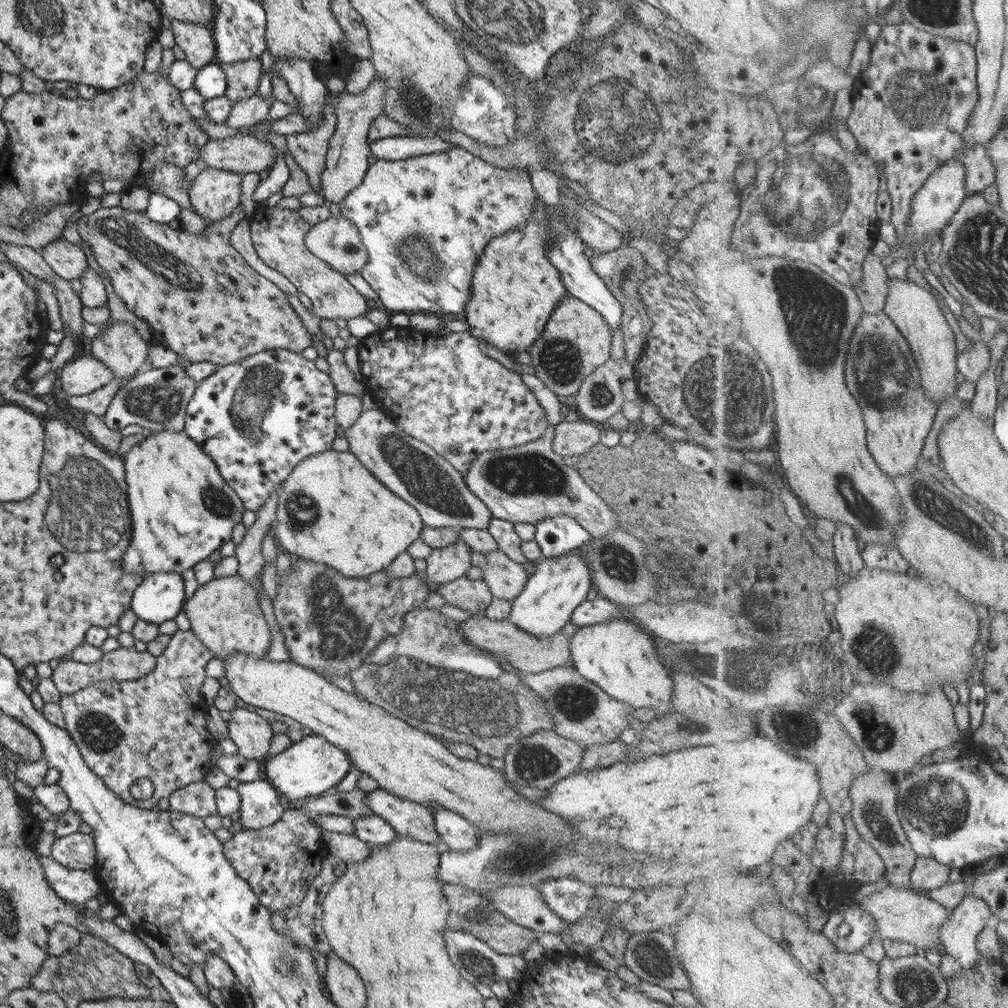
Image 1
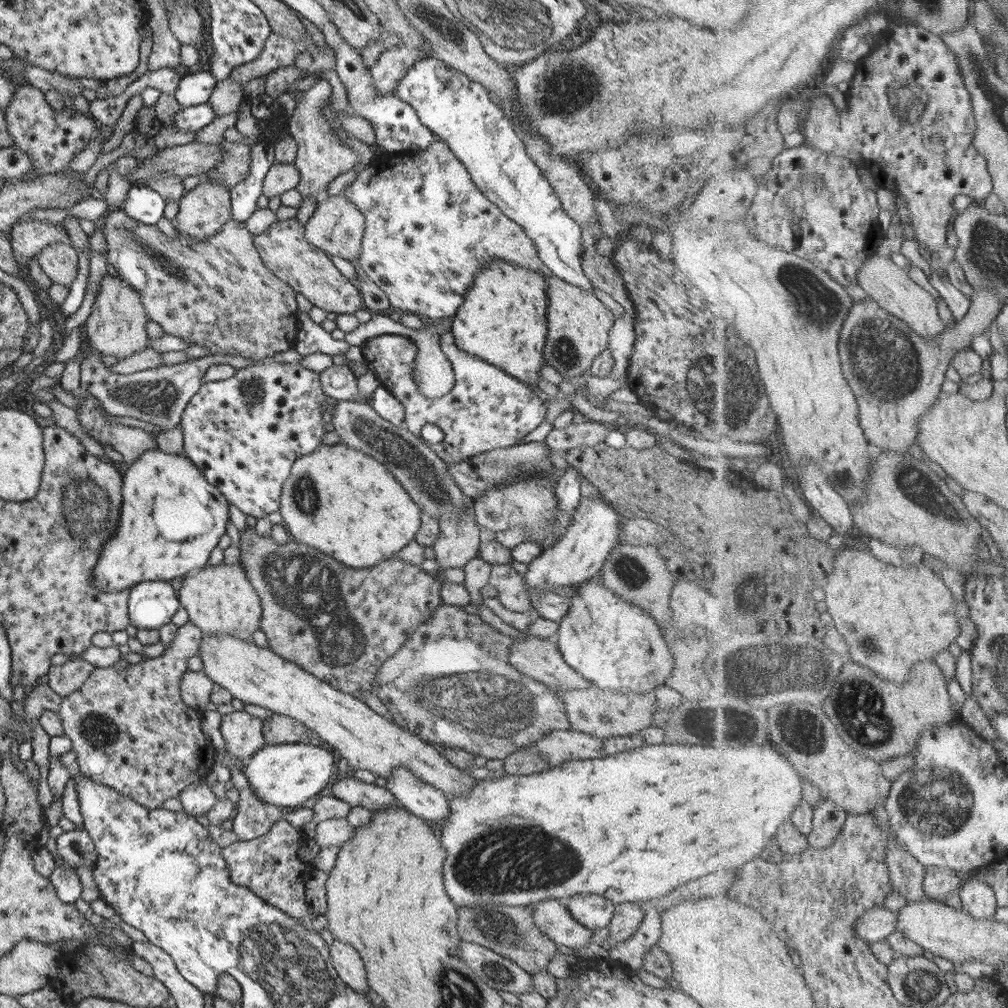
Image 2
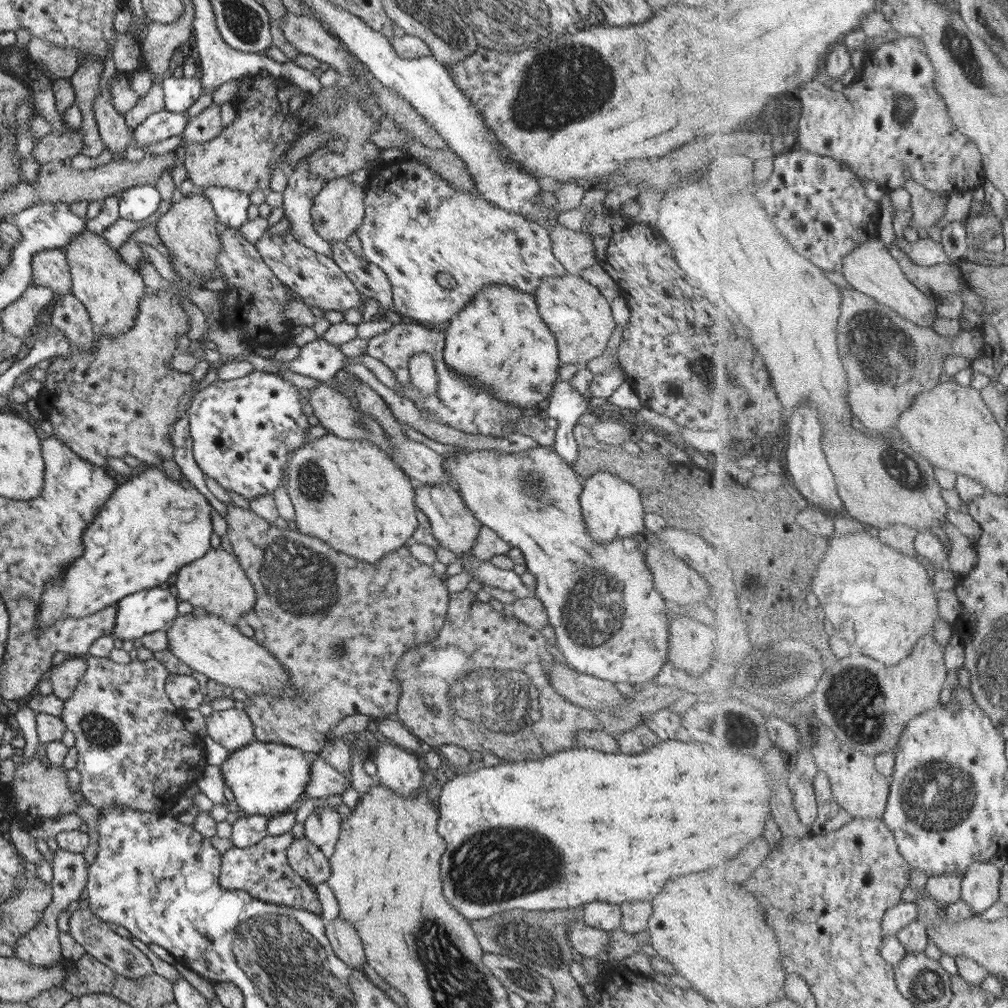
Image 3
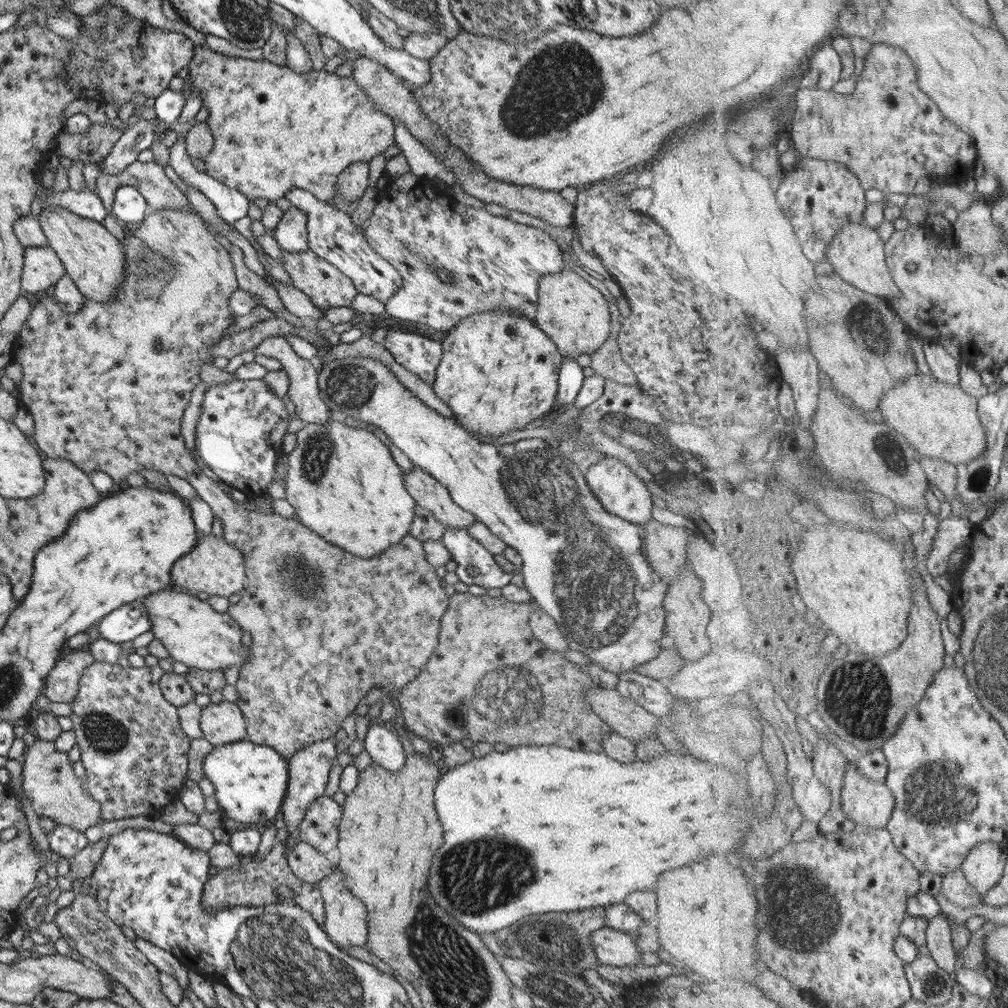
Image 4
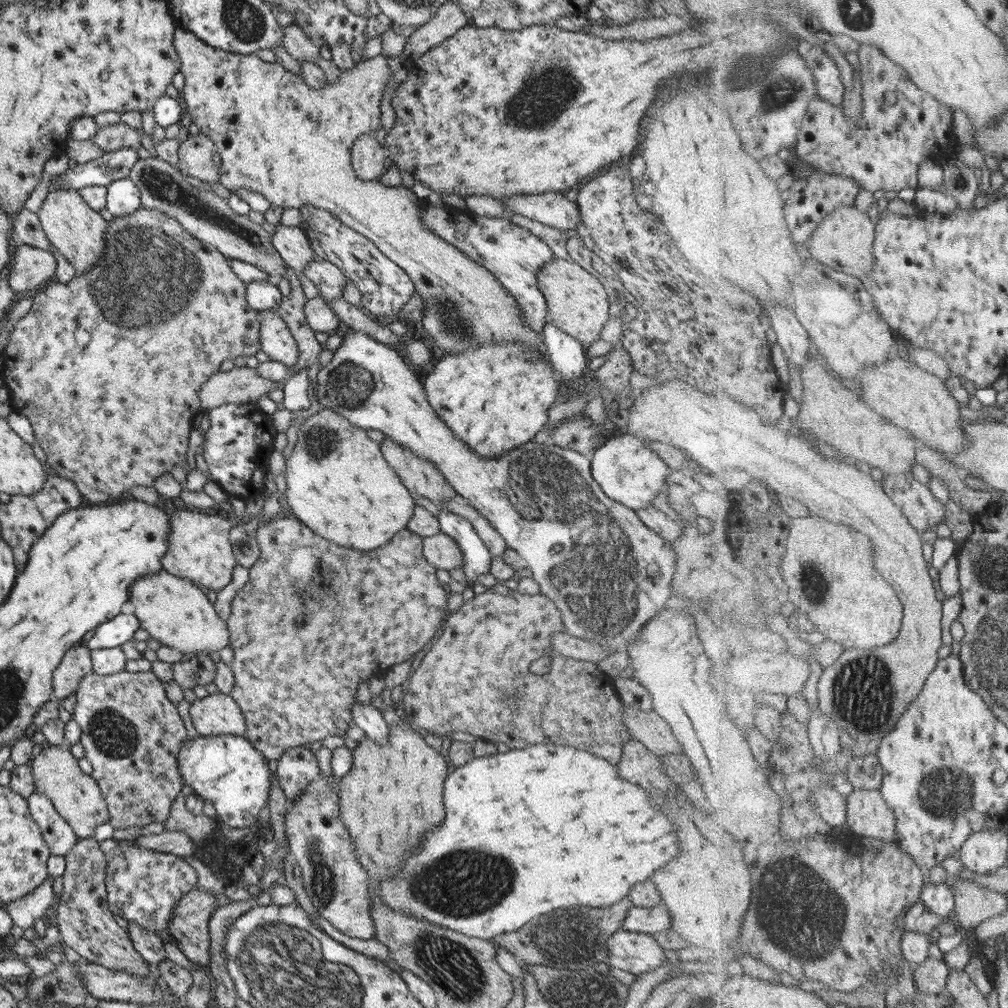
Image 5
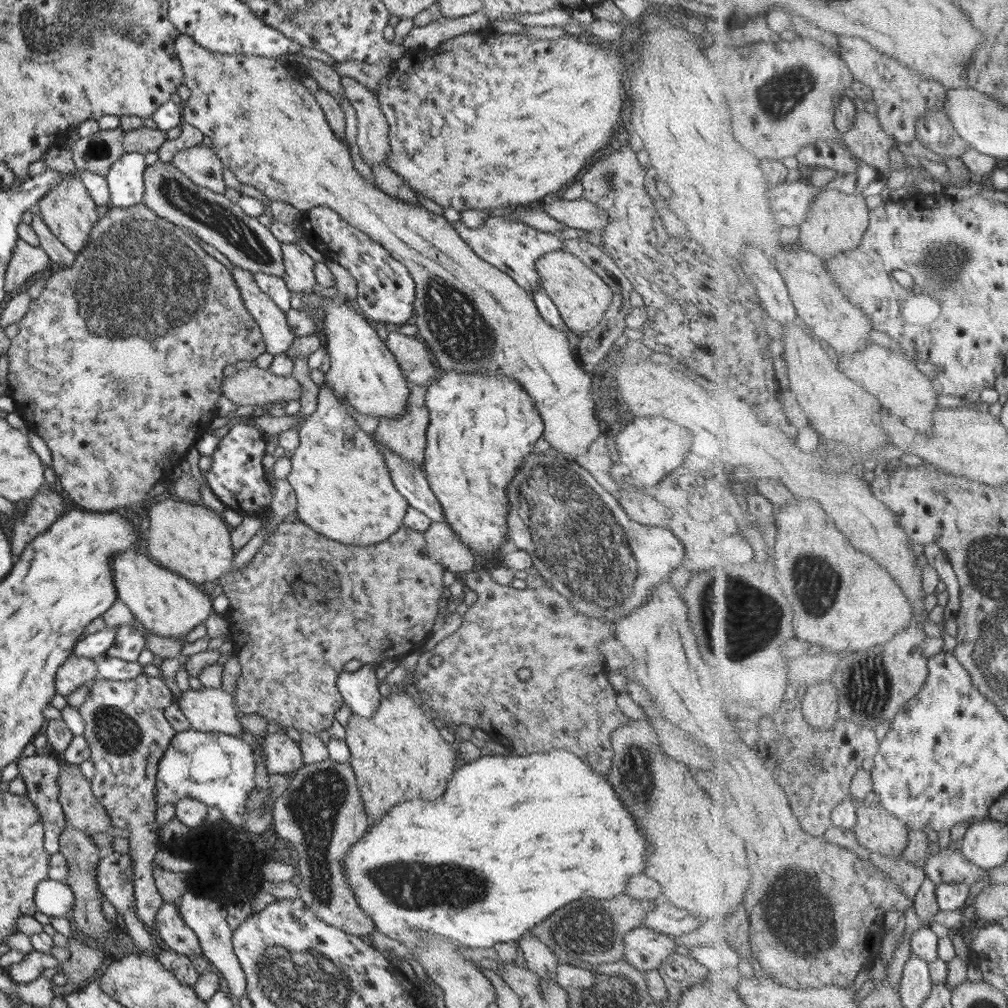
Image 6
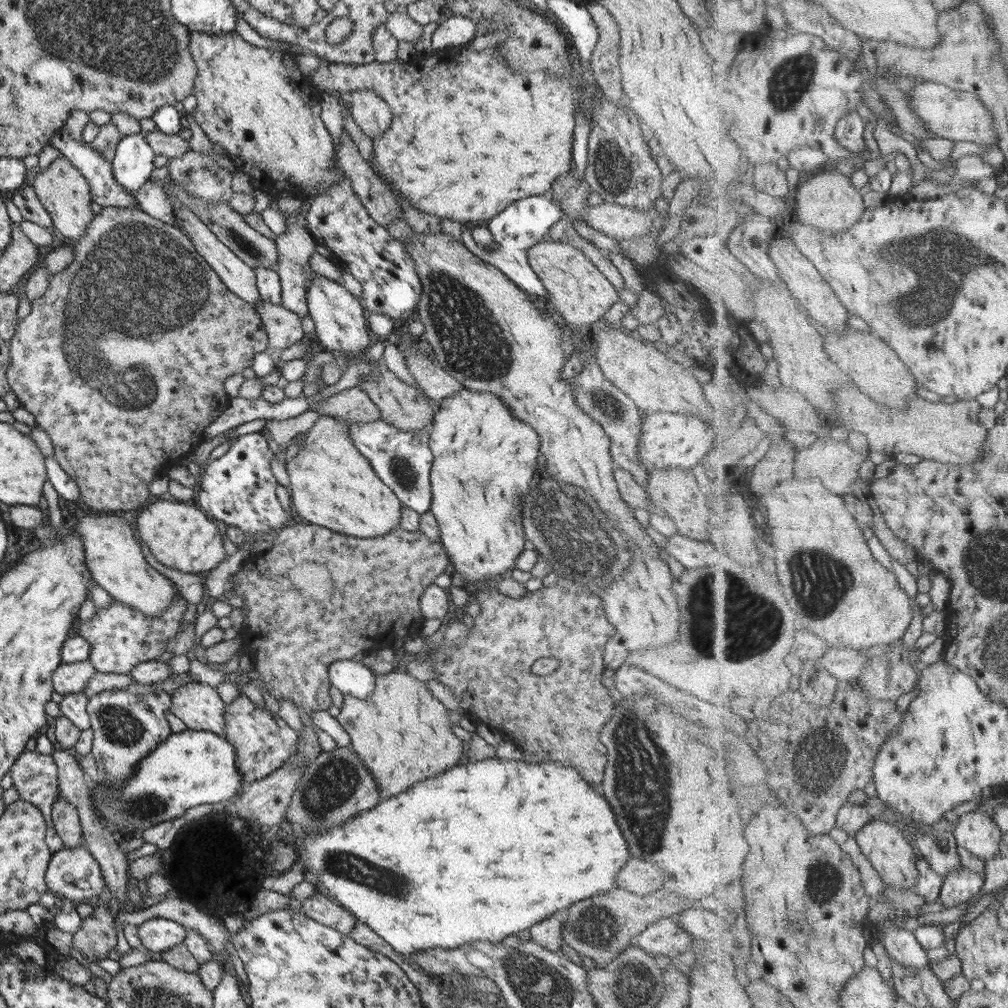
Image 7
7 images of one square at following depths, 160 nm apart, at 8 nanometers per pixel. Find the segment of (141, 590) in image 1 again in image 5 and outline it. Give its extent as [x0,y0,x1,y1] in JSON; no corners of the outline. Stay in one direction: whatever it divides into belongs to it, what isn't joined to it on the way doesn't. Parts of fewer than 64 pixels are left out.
[83,613,141,651]

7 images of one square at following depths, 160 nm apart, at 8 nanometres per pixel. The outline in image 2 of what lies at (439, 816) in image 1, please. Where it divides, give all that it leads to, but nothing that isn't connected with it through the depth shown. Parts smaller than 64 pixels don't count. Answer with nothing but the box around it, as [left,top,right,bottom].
[385,765,448,825]

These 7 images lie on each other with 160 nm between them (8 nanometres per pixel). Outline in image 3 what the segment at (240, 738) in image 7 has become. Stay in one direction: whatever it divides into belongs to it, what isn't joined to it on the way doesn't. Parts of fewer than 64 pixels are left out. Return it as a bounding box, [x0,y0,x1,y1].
[303,753,349,798]

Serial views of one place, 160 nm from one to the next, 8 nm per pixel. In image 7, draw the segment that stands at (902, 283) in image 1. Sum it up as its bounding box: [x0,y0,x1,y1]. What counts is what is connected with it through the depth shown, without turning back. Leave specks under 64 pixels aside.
[794,167,866,235]

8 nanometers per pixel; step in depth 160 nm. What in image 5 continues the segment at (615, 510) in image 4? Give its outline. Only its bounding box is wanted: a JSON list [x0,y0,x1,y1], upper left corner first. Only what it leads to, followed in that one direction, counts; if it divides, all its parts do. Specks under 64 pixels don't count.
[589,432,671,512]

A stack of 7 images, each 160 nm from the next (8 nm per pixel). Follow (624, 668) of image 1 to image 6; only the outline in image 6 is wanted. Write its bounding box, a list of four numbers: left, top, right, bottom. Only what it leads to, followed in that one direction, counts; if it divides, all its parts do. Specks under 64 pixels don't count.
[321,297,690,621]

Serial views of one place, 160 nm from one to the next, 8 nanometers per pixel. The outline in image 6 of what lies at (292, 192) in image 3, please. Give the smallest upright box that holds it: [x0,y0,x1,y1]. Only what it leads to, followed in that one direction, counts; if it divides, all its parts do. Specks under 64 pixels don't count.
[280,243,317,296]

